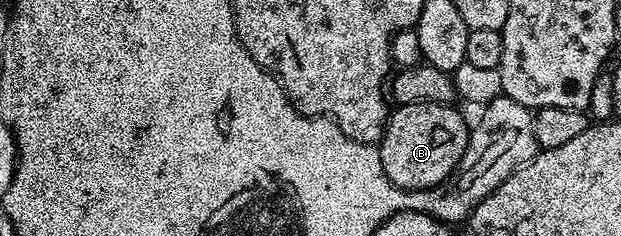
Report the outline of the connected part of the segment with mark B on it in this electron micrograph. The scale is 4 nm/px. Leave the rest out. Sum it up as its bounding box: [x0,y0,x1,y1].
[379,104,470,189]

